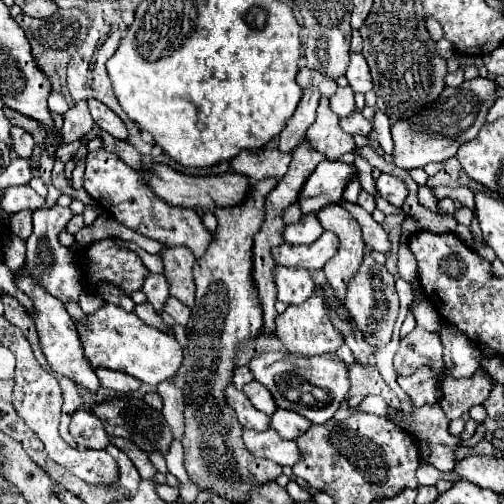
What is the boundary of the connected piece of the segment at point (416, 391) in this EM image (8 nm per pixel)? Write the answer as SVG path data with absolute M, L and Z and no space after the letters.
M420 367L414 375L398 377L398 385L410 395L414 405L426 405L436 401L436 389L440 383L440 371L432 367Z

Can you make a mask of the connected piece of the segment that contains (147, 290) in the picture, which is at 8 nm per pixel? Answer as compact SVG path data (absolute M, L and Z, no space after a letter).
M148 273L146 277L144 277L144 283L142 283L142 289L140 289L144 295L146 295L146 299L148 299L148 303L152 303L152 307L158 311L158 313L162 313L162 305L164 305L164 301L168 299L168 283L166 283L166 279L162 277L162 275L154 275L154 273Z

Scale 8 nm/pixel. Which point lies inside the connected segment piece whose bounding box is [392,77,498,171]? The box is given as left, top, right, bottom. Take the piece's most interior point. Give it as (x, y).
(459, 114)

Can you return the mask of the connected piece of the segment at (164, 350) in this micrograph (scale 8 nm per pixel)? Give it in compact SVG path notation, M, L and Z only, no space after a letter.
M102 303L98 311L86 315L82 325L76 321L76 331L82 341L84 357L94 369L114 369L128 373L144 383L158 385L160 381L170 379L182 365L182 347L174 335L156 327L148 327L134 313L128 313L114 303Z

